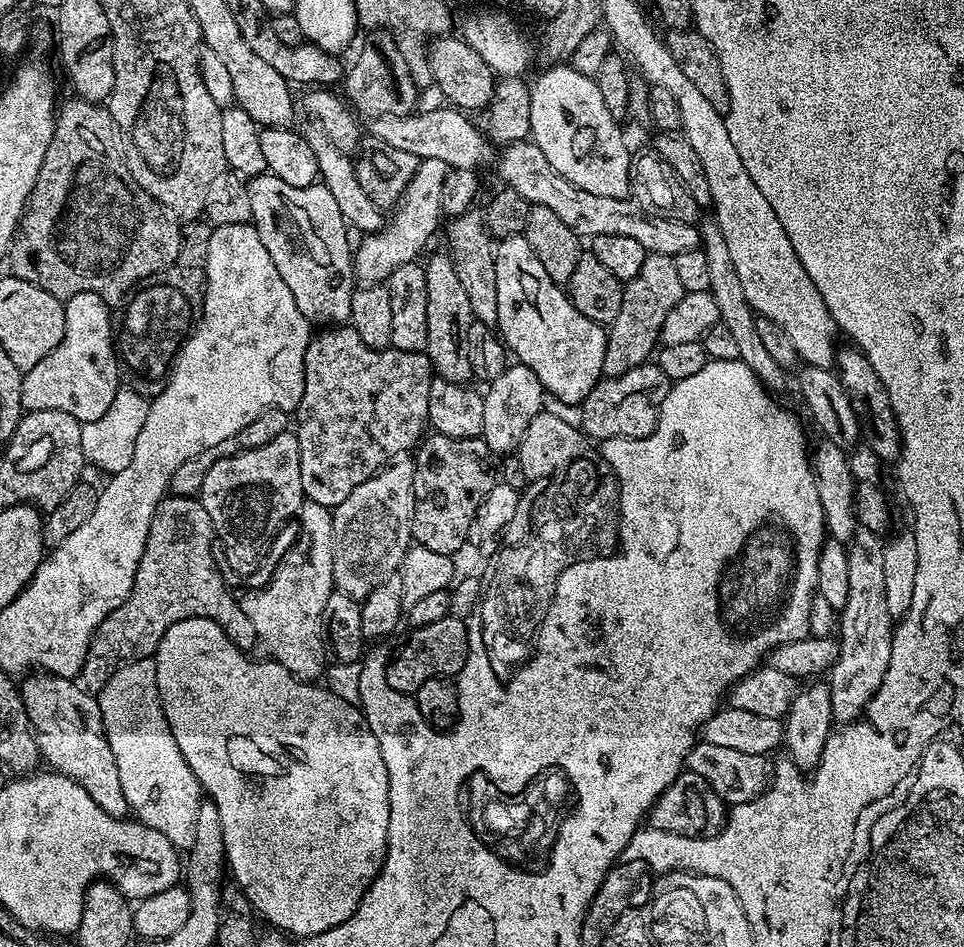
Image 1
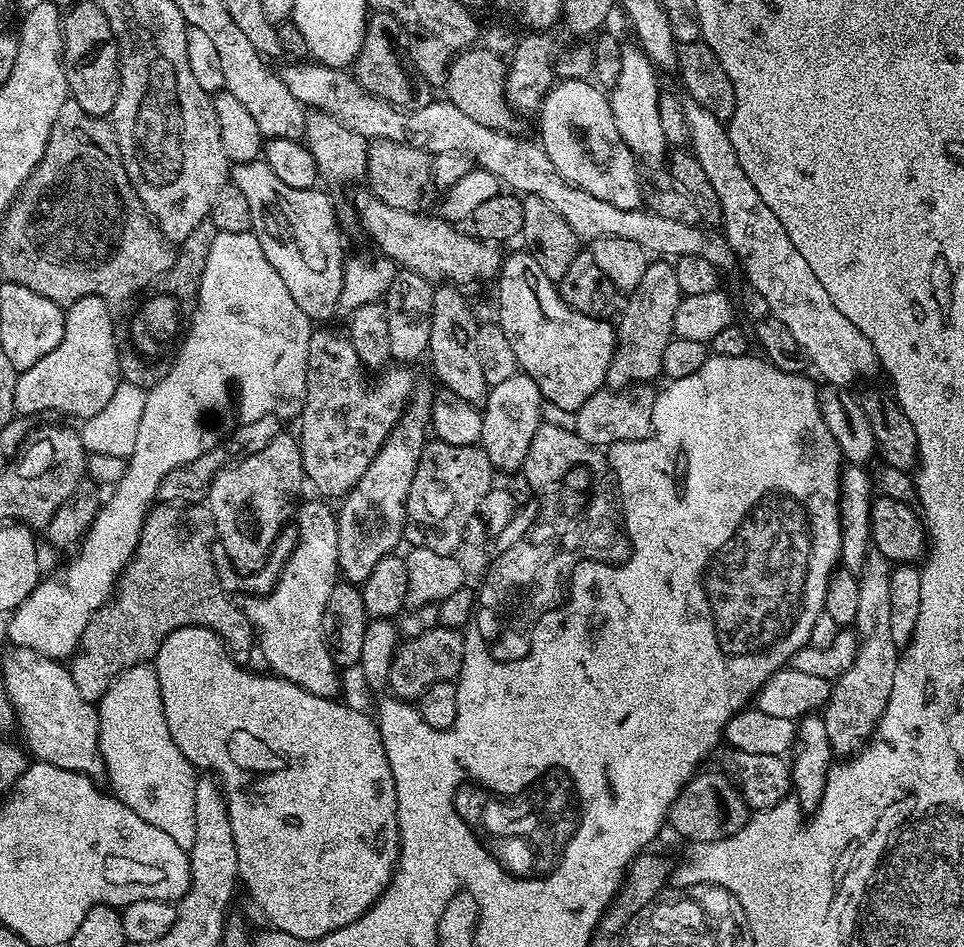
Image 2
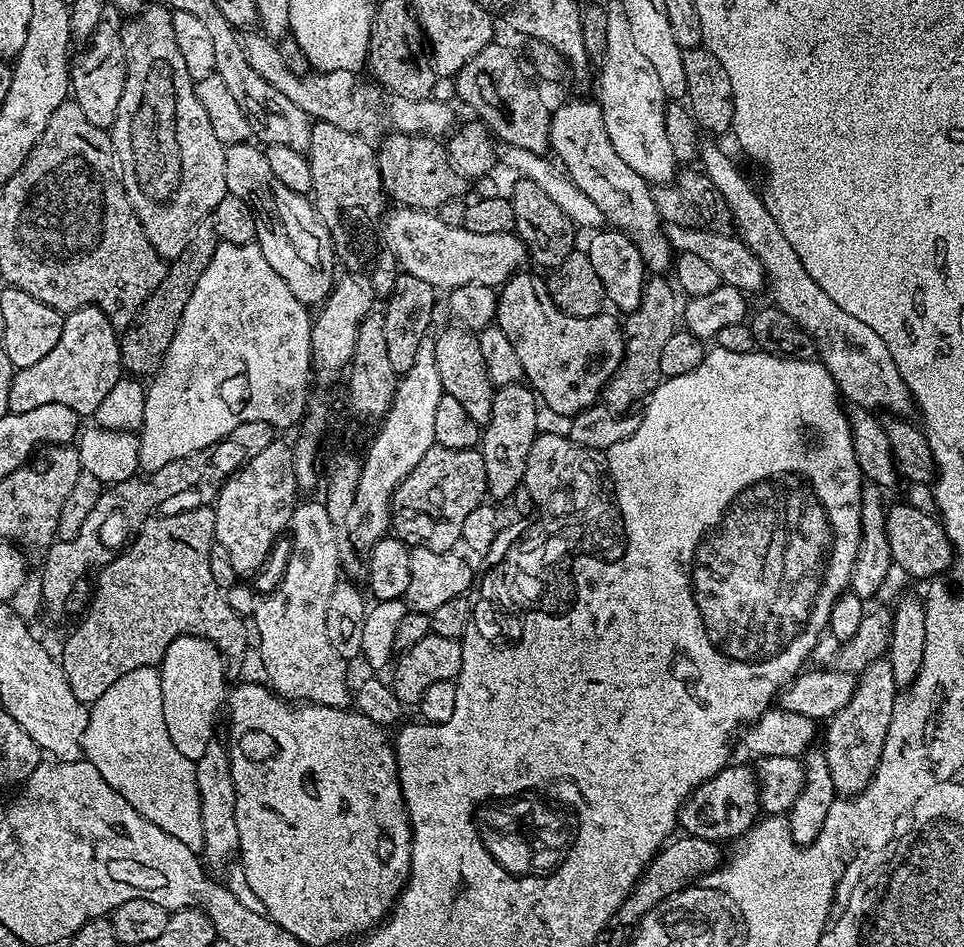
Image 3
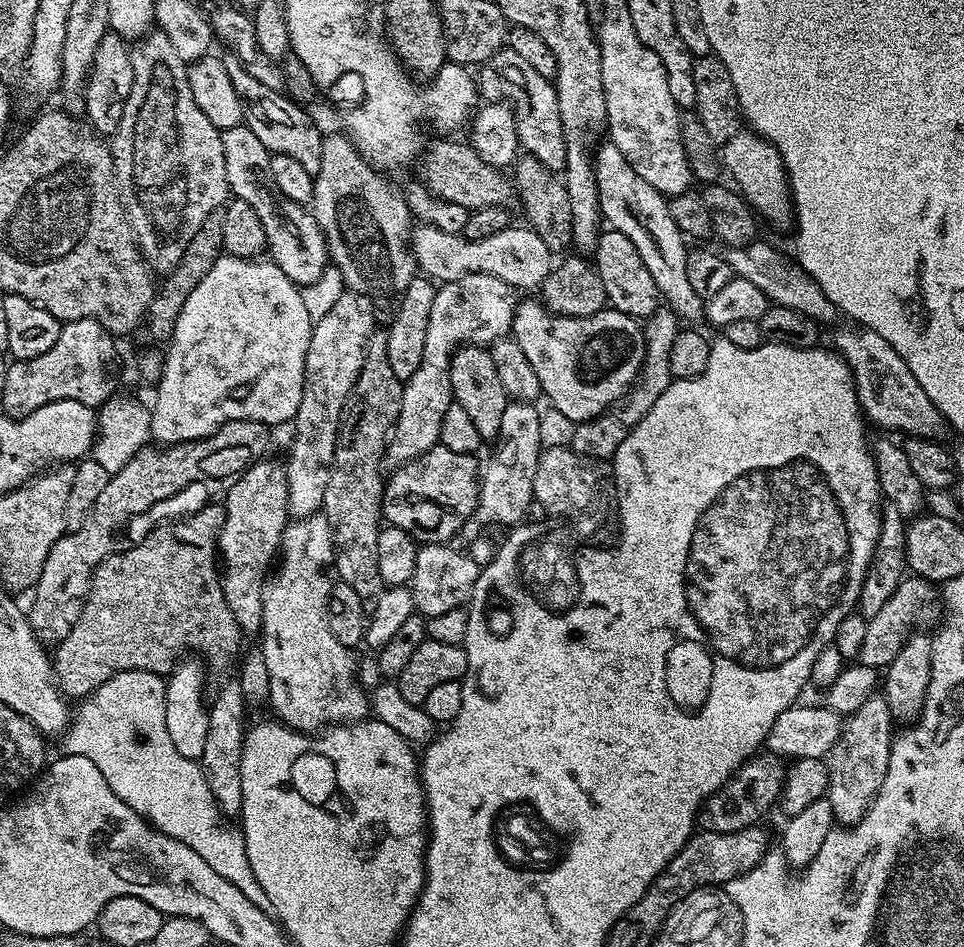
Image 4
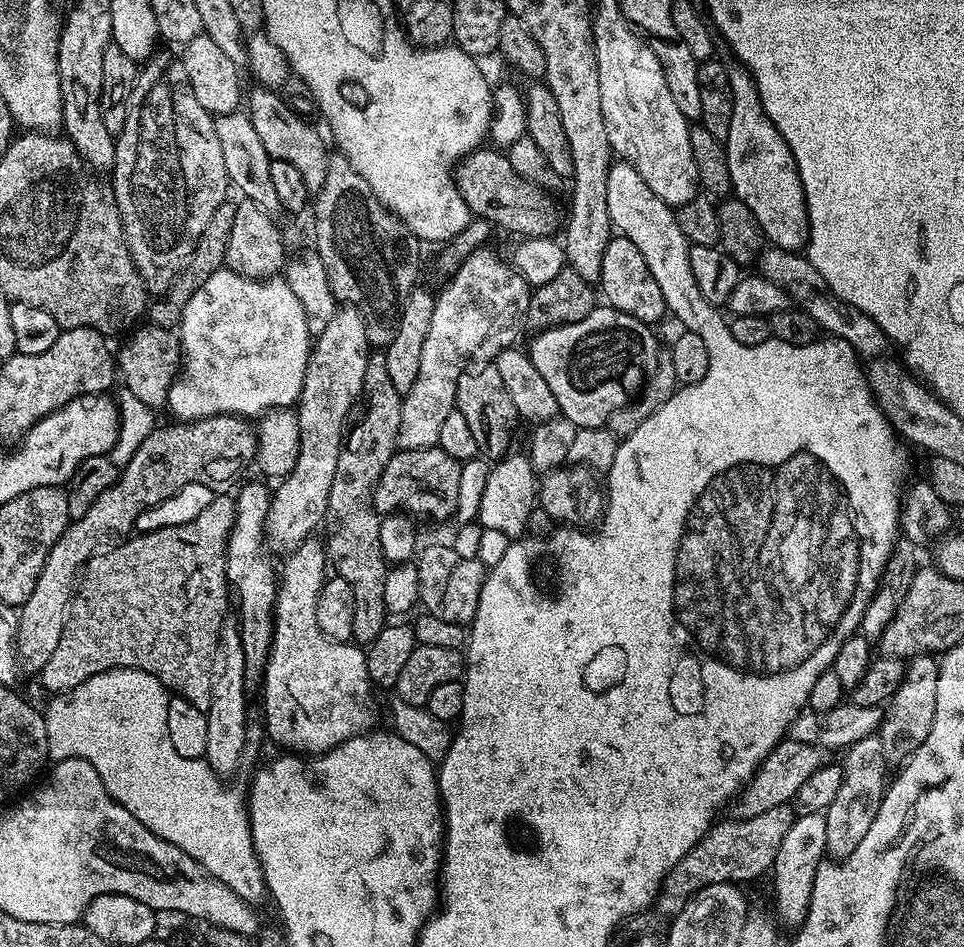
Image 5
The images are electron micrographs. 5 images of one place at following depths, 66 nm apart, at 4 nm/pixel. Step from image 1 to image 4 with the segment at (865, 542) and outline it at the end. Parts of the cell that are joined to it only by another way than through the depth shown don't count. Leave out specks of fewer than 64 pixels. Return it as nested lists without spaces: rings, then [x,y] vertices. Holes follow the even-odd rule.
[[[880,694],[872,695],[845,719],[844,728],[825,759],[828,770],[826,797],[832,806],[834,819],[839,825],[857,824],[867,812],[873,797],[881,789],[892,753],[894,739],[892,727],[894,721],[887,699]]]

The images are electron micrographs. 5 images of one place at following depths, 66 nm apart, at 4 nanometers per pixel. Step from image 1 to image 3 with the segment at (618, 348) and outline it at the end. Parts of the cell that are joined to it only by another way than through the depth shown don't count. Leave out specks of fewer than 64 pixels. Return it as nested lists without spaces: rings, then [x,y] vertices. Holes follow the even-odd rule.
[[[656,274],[645,283],[644,298],[626,320],[626,341],[624,343],[624,361],[620,369],[608,380],[602,393],[602,400],[613,413],[628,414],[635,404],[643,405],[652,391],[659,386],[662,370],[662,350],[666,342],[681,331],[684,324],[685,297],[671,279]]]

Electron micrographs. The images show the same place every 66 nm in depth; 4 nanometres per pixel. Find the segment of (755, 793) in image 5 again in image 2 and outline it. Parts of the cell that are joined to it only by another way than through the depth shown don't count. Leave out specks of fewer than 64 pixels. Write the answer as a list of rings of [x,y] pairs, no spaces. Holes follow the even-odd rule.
[[[697,771],[692,779],[674,798],[672,808],[666,817],[667,823],[680,836],[685,836],[688,842],[709,844],[715,840],[726,838],[738,830],[748,820],[750,809],[744,800],[744,793],[736,787],[735,783],[723,771],[704,772]]]

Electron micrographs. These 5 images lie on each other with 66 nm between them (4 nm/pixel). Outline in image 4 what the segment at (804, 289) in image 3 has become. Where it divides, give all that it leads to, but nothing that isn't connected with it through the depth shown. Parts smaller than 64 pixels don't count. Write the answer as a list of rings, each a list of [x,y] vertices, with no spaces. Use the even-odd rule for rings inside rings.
[[[863,326],[848,327],[852,328],[837,334],[834,348],[852,372],[861,412],[871,423],[873,420],[892,432],[905,432],[905,437],[939,441],[940,435],[946,432],[944,416],[932,405],[930,398],[926,398],[926,390],[918,386],[918,378],[910,374],[910,366],[902,362],[898,350],[874,330]]]

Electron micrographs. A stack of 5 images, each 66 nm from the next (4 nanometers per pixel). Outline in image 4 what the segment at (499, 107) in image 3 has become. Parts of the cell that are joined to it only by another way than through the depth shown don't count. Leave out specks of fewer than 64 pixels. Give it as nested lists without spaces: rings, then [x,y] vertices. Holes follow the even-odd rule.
[[[505,46],[497,50],[485,64],[479,65],[478,92],[485,101],[496,102],[501,100],[506,102],[514,114],[516,133],[520,139],[520,148],[523,149],[527,155],[538,158],[538,162],[542,162],[542,166],[546,166],[552,172],[557,174],[563,173],[564,167],[566,166],[568,139],[564,136],[562,118],[558,114],[556,86],[552,80],[542,78],[542,74],[536,73],[514,49]]]

